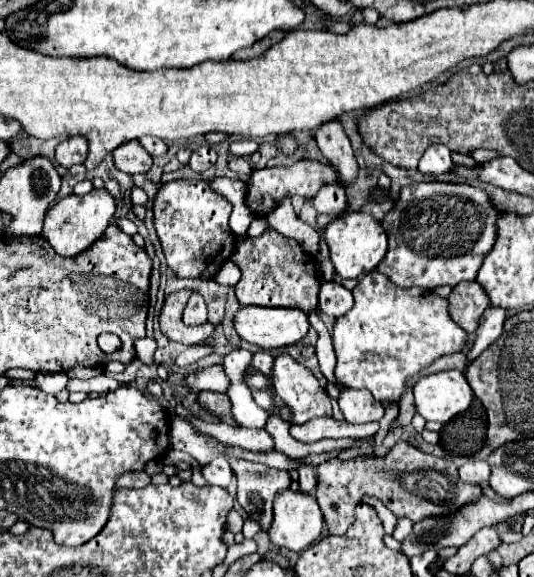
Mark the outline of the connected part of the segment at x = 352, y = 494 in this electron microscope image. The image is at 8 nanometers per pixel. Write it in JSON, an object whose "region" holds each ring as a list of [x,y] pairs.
{"region":[[[398,441],[386,457],[356,457],[350,461],[328,459],[318,467],[318,485],[316,499],[322,507],[324,521],[332,535],[342,535],[354,521],[354,509],[364,495],[380,499],[394,515],[404,515],[410,521],[420,521],[426,515],[448,513],[466,505],[474,497],[480,497],[482,489],[478,485],[464,483],[458,477],[458,469],[452,461],[440,459],[420,449],[412,447],[406,441]]]}

